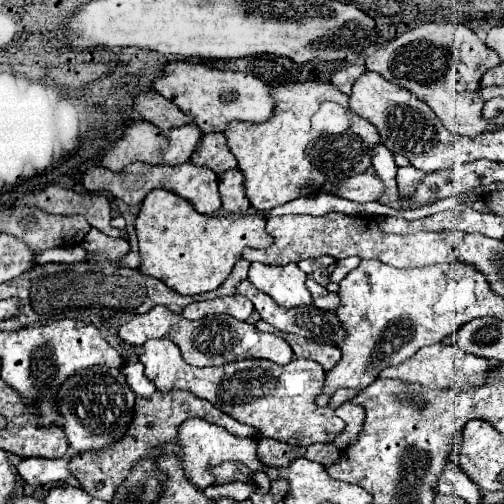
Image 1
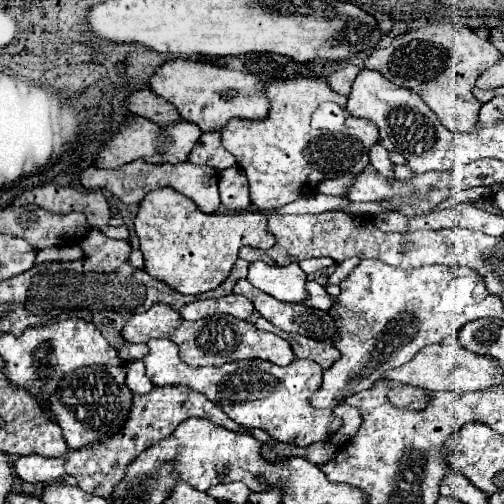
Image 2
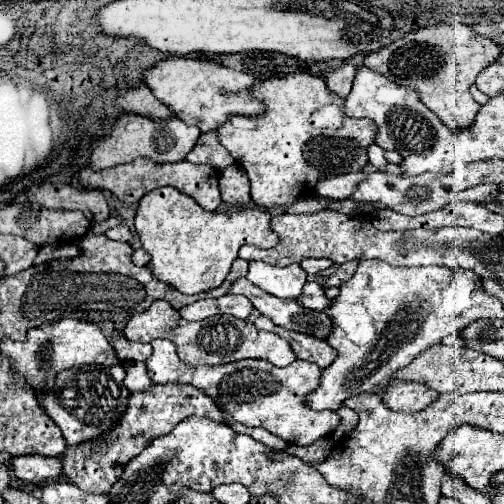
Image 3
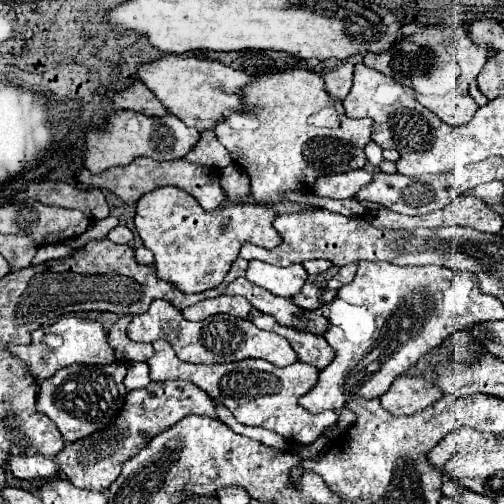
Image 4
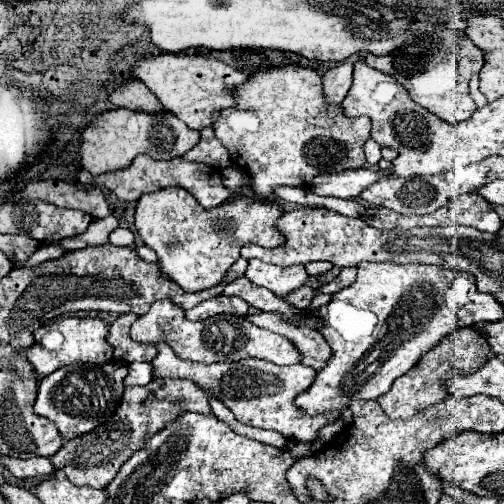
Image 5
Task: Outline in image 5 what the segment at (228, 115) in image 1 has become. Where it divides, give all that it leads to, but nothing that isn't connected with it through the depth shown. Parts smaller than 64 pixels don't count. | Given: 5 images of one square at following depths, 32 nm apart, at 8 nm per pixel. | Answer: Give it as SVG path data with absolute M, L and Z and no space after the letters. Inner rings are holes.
M158 54L144 60L138 60L132 66L132 72L138 80L142 80L152 94L160 100L160 104L174 112L188 128L202 130L212 126L212 112L230 108L234 98L230 94L232 86L244 84L248 78L244 72L228 66L226 62L198 56L198 54Z

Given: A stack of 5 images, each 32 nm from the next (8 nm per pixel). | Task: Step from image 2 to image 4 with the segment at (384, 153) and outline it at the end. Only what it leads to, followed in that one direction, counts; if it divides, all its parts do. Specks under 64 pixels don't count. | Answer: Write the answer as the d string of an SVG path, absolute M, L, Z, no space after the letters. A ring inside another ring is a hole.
M370 142L370 146L365 146L365 154L368 162L372 166L378 166L384 158L382 158L382 148L376 142Z

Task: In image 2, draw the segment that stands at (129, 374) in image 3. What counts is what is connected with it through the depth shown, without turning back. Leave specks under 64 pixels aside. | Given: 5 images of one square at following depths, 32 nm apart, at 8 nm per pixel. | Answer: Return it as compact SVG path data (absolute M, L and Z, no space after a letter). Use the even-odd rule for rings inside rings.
M138 360L138 362L128 362L124 366L126 370L126 386L134 392L134 394L142 394L142 392L148 392L150 390L150 380L144 372L144 364Z

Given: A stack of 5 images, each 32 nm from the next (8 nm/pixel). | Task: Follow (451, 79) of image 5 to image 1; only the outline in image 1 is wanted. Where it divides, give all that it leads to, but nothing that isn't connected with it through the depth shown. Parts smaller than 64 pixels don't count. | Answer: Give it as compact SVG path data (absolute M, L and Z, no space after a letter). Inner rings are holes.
M424 24L390 40L366 58L366 68L382 74L396 86L402 86L422 98L444 126L456 134L472 136L488 128L482 118L484 100L476 96L482 72L496 66L500 56L464 24Z

